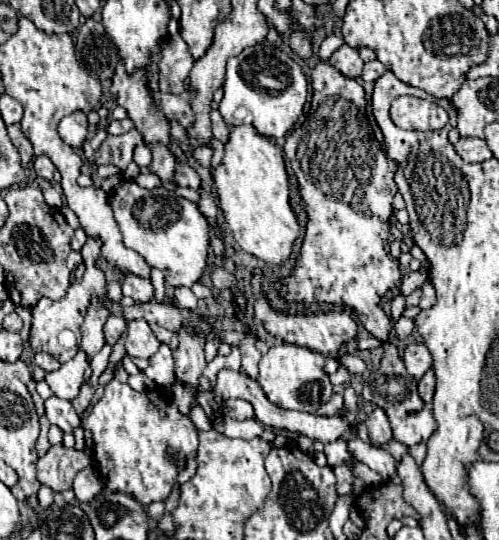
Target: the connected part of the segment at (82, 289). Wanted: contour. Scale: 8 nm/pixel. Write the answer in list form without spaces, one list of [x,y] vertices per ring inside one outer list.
[[[88,238],[88,242],[82,248],[82,256],[84,256],[84,264],[86,264],[86,272],[84,272],[82,280],[72,282],[72,286],[68,288],[68,292],[62,300],[56,302],[56,300],[50,300],[50,298],[42,298],[32,308],[32,330],[30,330],[30,348],[32,348],[32,352],[40,352],[40,350],[48,352],[56,360],[60,360],[62,364],[68,362],[70,358],[74,358],[74,354],[78,352],[80,326],[84,322],[88,302],[90,302],[92,296],[104,296],[106,294],[106,278],[104,278],[102,270],[96,268],[100,248],[102,248],[100,238]]]

